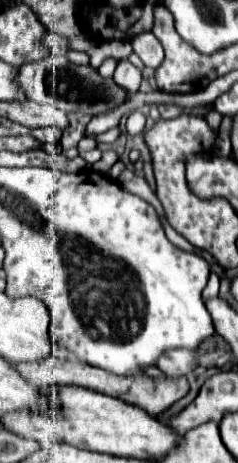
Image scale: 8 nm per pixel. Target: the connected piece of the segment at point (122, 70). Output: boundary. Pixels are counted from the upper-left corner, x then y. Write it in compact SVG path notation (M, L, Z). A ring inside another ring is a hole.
M120 61L118 67L116 67L116 73L114 73L114 81L118 85L122 85L126 91L130 93L136 93L138 87L140 87L140 81L142 81L142 75L140 75L140 69L134 67L130 61Z

